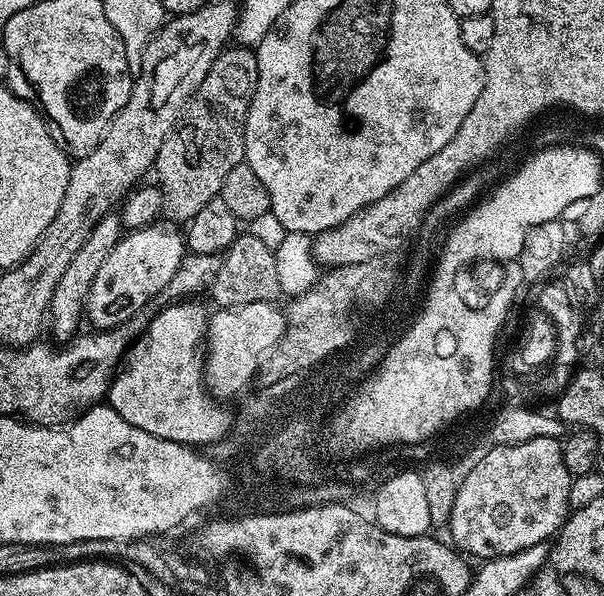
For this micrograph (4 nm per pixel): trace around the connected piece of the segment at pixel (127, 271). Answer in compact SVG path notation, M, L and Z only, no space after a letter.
M150 225L122 234L120 241L107 253L95 281L91 281L91 293L87 304L87 319L98 331L110 331L128 319L140 316L141 310L156 300L157 294L175 277L175 269L185 259L187 248L184 238L165 227Z

